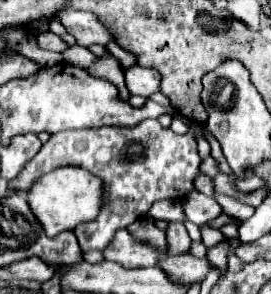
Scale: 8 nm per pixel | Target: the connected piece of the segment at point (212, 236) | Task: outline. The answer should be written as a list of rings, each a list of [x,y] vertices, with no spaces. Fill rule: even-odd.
[[[203,225],[203,227],[201,227],[201,235],[203,235],[203,243],[205,243],[207,247],[213,247],[213,245],[217,245],[221,239],[225,239],[225,235],[221,235],[219,229],[213,229],[213,227],[209,227],[209,225]]]

